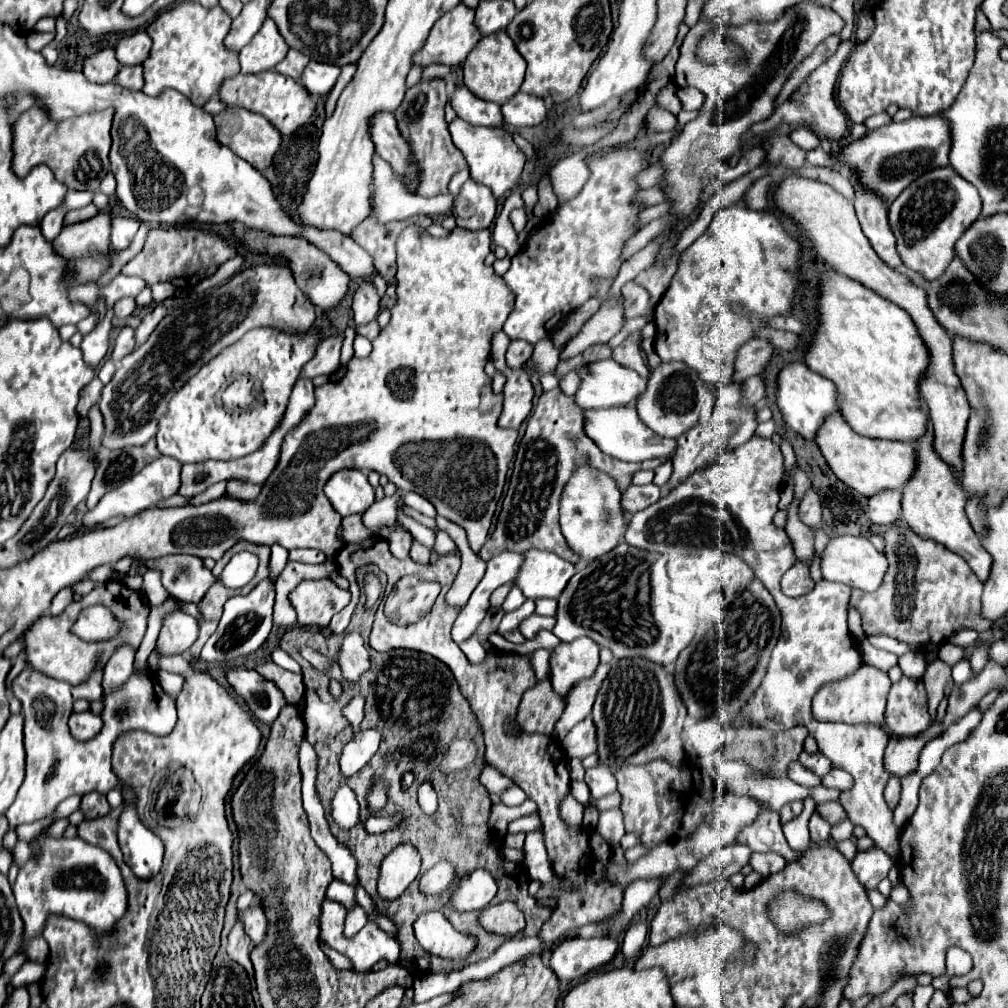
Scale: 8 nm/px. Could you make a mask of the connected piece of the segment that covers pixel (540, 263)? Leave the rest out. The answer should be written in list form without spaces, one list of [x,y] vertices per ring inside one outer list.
[[[619,148],[593,158],[589,162],[591,178],[581,192],[561,204],[551,220],[531,236],[527,248],[521,252],[521,260],[511,260],[511,268],[503,274],[507,288],[515,296],[513,312],[503,324],[509,338],[535,344],[545,334],[551,334],[567,314],[595,296],[595,276],[617,276],[623,264],[623,244],[633,236],[633,224],[641,212],[631,200],[639,192],[635,174],[643,168],[645,150],[631,152]]]

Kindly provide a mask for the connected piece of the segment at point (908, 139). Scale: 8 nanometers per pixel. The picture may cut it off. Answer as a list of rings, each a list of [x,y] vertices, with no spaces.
[[[939,114],[937,116],[925,116],[925,118],[913,116],[913,120],[905,120],[905,122],[899,122],[899,124],[891,122],[883,128],[877,128],[877,130],[869,132],[865,138],[855,140],[849,146],[845,146],[841,156],[837,156],[837,158],[823,152],[821,148],[809,150],[807,152],[807,162],[813,164],[813,166],[831,166],[835,160],[841,162],[841,164],[849,164],[851,168],[855,168],[859,172],[859,176],[861,176],[861,180],[867,188],[879,192],[885,200],[891,200],[891,198],[897,198],[907,188],[907,184],[911,184],[911,180],[919,178],[923,172],[929,172],[929,170],[941,168],[941,166],[949,166],[949,150],[951,150],[951,128],[949,128],[947,118],[943,118]]]

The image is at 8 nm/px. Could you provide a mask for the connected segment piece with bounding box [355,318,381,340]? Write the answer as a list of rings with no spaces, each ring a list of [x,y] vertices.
[[[375,318],[375,320],[371,320],[369,324],[363,324],[363,326],[357,326],[355,330],[357,330],[359,334],[363,334],[365,338],[373,340],[373,338],[375,338],[375,336],[379,334],[379,330],[381,330],[381,328],[379,328],[379,324],[377,324],[377,318]]]

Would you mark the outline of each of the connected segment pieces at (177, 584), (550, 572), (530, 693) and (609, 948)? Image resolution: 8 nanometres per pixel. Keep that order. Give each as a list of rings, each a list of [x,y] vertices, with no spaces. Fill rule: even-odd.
[[[171,554],[144,560],[142,564],[148,570],[161,572],[161,584],[169,594],[181,600],[195,600],[195,604],[199,604],[215,582],[215,576],[209,572],[209,568],[205,568],[203,560],[191,554]]]
[[[525,550],[517,586],[531,600],[557,598],[573,574],[575,566],[557,554],[549,550]]]
[[[543,680],[523,694],[517,722],[525,732],[541,732],[551,736],[563,710],[563,700],[551,692],[551,682]]]
[[[611,936],[589,940],[571,938],[555,946],[549,964],[561,982],[571,982],[609,964],[615,958],[617,948],[619,946]]]

